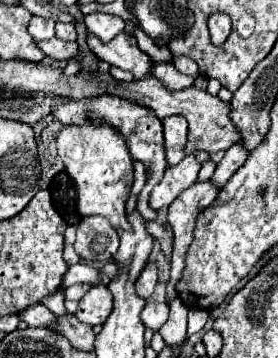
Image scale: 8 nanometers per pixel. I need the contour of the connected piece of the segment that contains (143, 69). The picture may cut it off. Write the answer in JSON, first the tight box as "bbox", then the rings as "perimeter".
{"bbox":[87,31,151,79],"perimeter":[[[87,31],[87,45],[89,49],[95,53],[97,59],[101,61],[107,61],[111,63],[113,67],[119,67],[119,69],[127,69],[135,75],[135,79],[143,79],[143,77],[149,77],[151,75],[151,57],[147,53],[143,53],[139,47],[137,47],[137,41],[133,35],[121,31],[113,41],[109,41],[107,45],[99,39],[99,37],[93,37],[89,31]]]}

